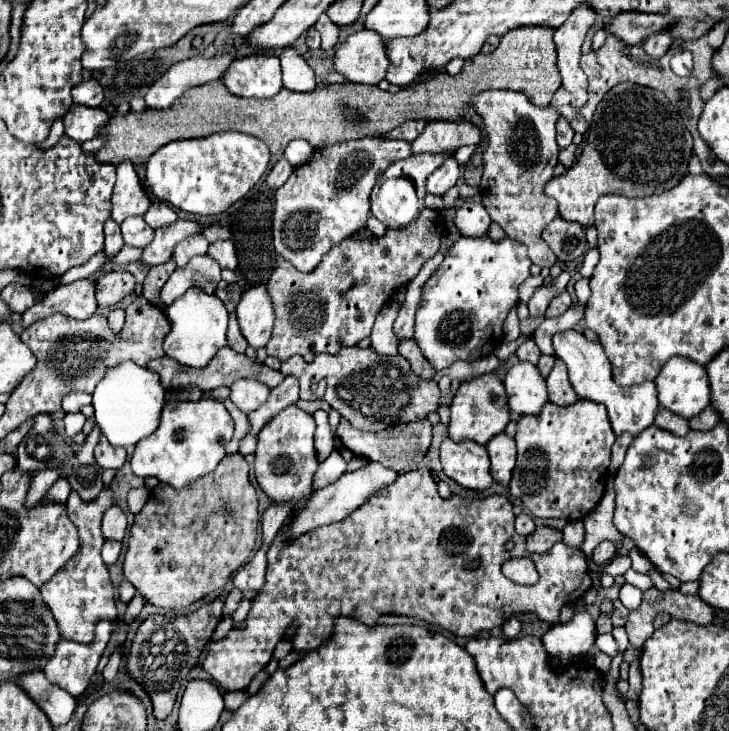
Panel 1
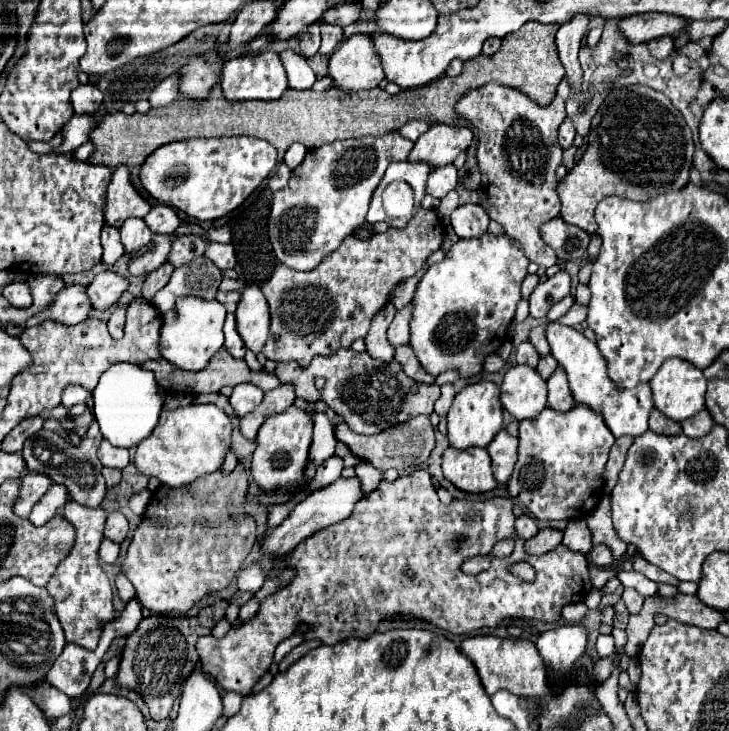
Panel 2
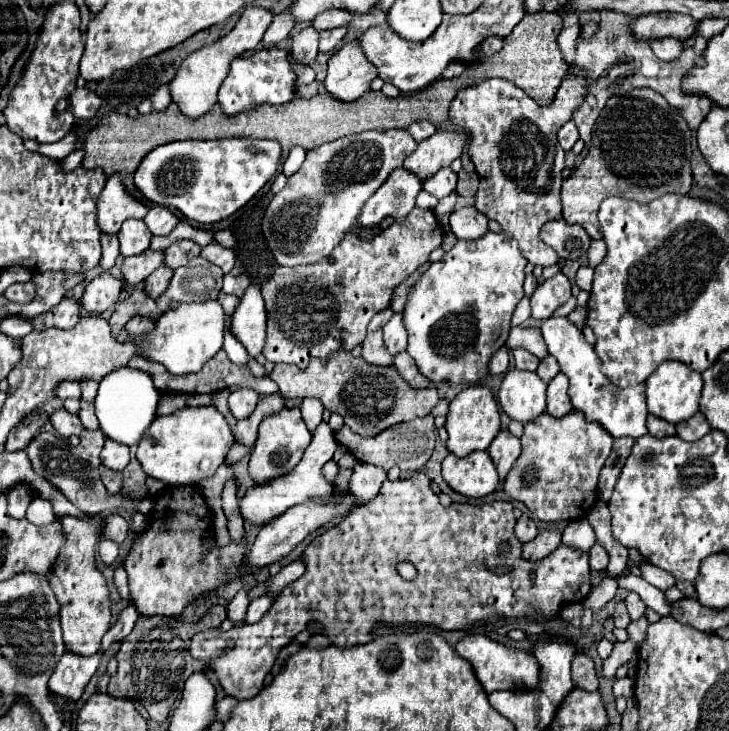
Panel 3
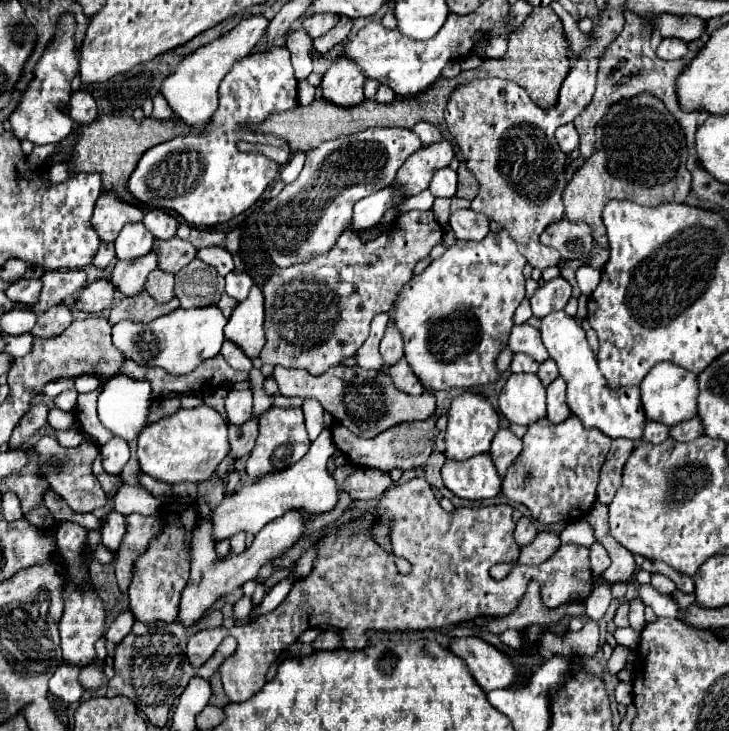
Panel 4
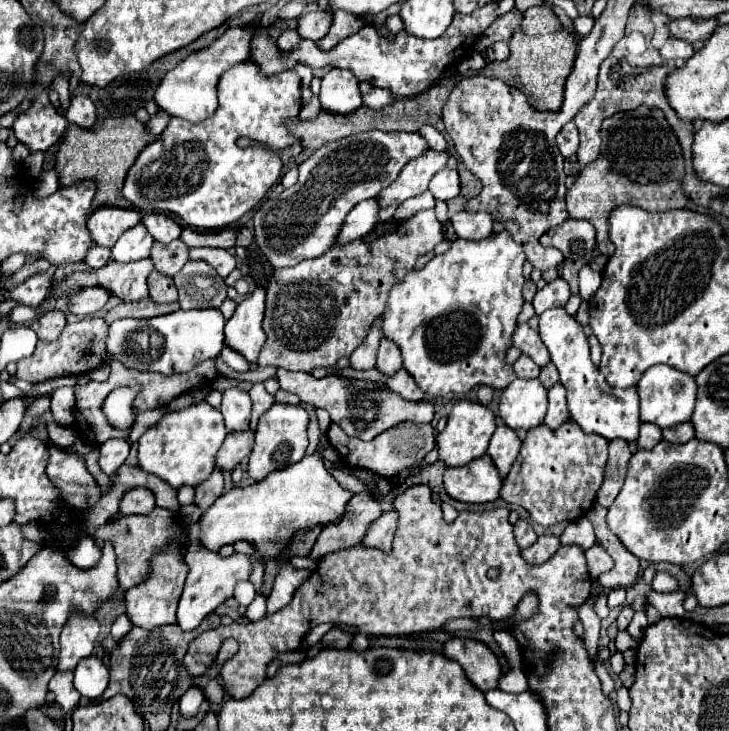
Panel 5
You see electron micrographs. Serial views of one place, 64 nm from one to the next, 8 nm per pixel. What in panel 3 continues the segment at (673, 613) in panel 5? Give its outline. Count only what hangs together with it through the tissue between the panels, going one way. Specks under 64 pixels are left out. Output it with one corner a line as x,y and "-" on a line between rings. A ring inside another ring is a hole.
624,574
624,576
618,578
618,586
624,588
624,590
630,590
630,592
636,592
644,600
644,604
648,608
652,608
656,614
670,616
672,604
666,600
664,592
658,590
656,586
648,584
644,578
638,578
634,574

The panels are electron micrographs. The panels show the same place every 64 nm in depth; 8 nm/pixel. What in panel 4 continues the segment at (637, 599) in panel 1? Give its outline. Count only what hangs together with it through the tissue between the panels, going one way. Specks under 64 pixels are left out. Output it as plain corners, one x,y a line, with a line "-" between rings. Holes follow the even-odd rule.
632,600
630,602
630,628
634,632
640,632
646,626
644,620
644,604
640,600

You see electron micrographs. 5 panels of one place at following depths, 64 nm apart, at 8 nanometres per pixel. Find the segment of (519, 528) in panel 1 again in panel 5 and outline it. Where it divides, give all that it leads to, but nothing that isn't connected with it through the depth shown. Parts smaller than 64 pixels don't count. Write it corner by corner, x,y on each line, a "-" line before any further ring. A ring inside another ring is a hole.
518,520
518,524
514,526
514,538
516,538
516,544
524,550
524,548
532,546
538,536
536,536
536,532
532,530
532,526
526,520

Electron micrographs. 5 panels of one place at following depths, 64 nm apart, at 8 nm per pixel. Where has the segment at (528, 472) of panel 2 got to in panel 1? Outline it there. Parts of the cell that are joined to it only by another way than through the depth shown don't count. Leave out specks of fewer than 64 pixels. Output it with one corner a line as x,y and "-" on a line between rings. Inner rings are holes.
578,400
572,406
560,408
556,404
546,404
536,416
522,416
518,420
516,444
518,444
518,460
510,480
510,496
518,498
532,516
538,518
564,518
564,520
582,520
596,508
602,498
604,482
608,478
610,464
610,448
616,436
608,424
606,408
602,404
590,400

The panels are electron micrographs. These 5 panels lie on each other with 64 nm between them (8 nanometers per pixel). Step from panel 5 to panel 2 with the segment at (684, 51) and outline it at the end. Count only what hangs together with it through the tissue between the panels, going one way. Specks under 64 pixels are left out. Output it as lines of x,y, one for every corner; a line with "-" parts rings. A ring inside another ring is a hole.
664,36
664,38
656,38
656,40
650,40
648,42
648,50
654,58
668,58
676,48
674,48
674,38
672,36

